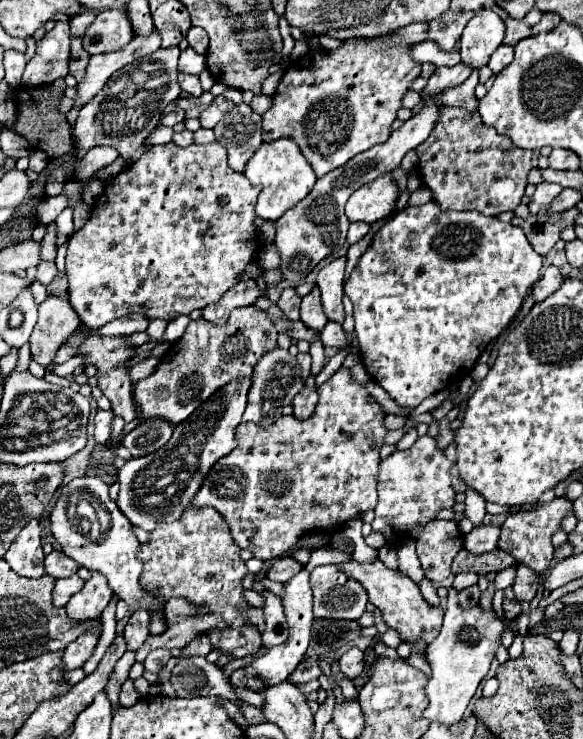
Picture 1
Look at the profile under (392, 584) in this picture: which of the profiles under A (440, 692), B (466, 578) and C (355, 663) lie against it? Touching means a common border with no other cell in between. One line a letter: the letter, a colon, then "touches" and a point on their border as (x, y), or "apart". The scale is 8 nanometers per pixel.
A: touches (439, 628)
B: apart
C: apart

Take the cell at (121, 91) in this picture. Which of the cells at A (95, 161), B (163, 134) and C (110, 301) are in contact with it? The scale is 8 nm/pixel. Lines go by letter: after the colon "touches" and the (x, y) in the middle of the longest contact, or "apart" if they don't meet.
A: touches (103, 145)
B: touches (150, 133)
C: touches (137, 158)

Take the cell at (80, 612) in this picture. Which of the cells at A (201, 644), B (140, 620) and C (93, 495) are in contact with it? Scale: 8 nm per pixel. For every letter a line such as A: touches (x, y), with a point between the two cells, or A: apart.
A: apart
B: apart
C: touches (105, 579)

